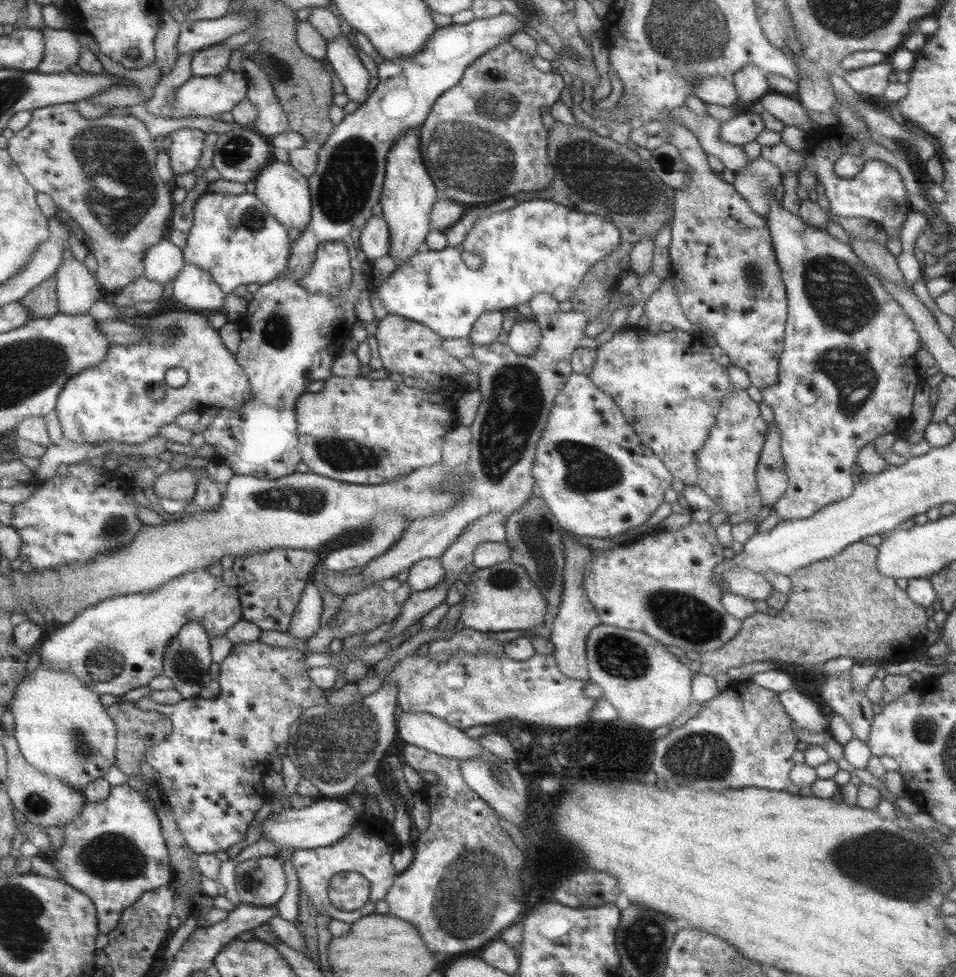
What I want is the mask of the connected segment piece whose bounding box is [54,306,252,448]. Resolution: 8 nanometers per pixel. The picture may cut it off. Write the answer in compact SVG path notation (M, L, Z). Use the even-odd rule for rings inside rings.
M175 306L175 308L177 308L177 310L179 310L179 312L163 312L163 314L157 314L157 316L153 316L153 318L151 318L151 322L153 322L153 326L151 326L151 330L147 330L147 332L142 332L142 336L141 336L141 341L139 341L139 343L137 343L137 344L133 344L133 345L126 345L126 346L122 346L122 345L113 345L113 344L111 344L111 345L109 345L109 349L107 349L107 355L105 355L105 360L103 360L103 362L100 362L100 363L99 363L99 364L98 364L98 365L97 365L97 366L90 366L90 367L89 367L89 368L84 368L84 369L83 369L83 370L80 370L80 371L79 371L79 372L78 372L78 373L77 373L77 374L74 374L74 375L73 375L73 376L71 376L71 378L68 378L68 379L67 379L67 380L66 380L66 381L65 381L65 382L64 382L64 385L63 385L63 388L62 388L62 389L61 389L61 390L60 390L60 391L59 391L59 394L58 394L58 395L57 395L57 398L56 398L56 405L55 405L55 406L54 406L54 411L55 411L55 412L56 412L56 417L57 417L57 420L58 420L58 423L59 423L59 426L60 426L60 430L61 430L61 432L62 432L62 436L64 436L64 437L65 437L65 438L66 438L66 439L67 439L67 440L70 440L70 441L71 441L71 442L76 442L76 443L77 443L77 444L101 444L101 443L106 443L106 444L107 444L107 445L108 445L108 446L110 446L110 447L111 447L111 448L113 448L113 447L114 447L114 446L117 446L117 445L118 445L118 444L119 444L119 443L124 443L124 442L125 442L125 444L141 444L141 443L142 443L142 442L145 442L145 441L146 441L146 440L147 440L147 439L148 439L148 438L149 438L149 437L152 437L152 436L155 436L155 435L157 435L157 434L158 434L158 432L157 432L157 430L159 430L159 428L161 428L161 426L163 426L163 424L169 424L169 423L170 423L170 422L174 422L174 420L175 420L175 419L176 419L176 416L177 416L177 415L178 415L178 414L181 414L181 413L184 413L184 412L187 412L187 411L198 411L198 412L200 412L200 413L201 413L201 412L203 412L203 411L204 411L204 410L205 410L205 409L207 409L207 408L208 408L208 407L212 407L212 406L216 406L216 407L218 407L218 408L226 408L226 409L227 409L227 410L237 410L237 409L238 409L238 408L239 408L239 407L240 407L240 406L241 406L241 405L242 405L242 404L243 404L243 403L244 403L244 402L245 402L245 401L246 401L246 400L247 400L247 399L248 399L248 398L250 398L250 396L252 396L252 390L251 390L251 387L250 387L250 384L249 384L249 379L248 379L248 378L247 378L247 375L246 375L246 374L245 374L245 373L244 373L244 370L243 370L243 369L242 369L242 368L241 368L241 367L240 367L240 366L239 366L239 365L238 365L238 364L237 364L237 363L236 363L236 360L235 360L235 358L234 358L234 356L233 356L233 355L231 355L231 353L229 353L229 351L227 351L227 348L226 348L226 347L225 347L225 346L224 346L224 345L223 345L223 344L221 344L221 338L220 338L220 336L219 336L219 333L218 333L218 331L217 331L217 330L213 330L213 329L212 329L212 328L211 328L211 327L210 327L210 326L208 326L208 324L207 324L207 321L206 321L206 315L205 315L205 313L199 313L199 312L191 312L191 311L185 311L185 310L184 310L184 309L178 309L178 307L177 307L177 306ZM173 367L181 367L181 368L183 368L183 369L184 369L184 370L185 370L185 371L186 371L186 372L187 372L187 374L188 374L188 379L187 379L187 381L186 381L186 383L185 383L185 384L184 384L184 385L183 385L183 386L181 386L181 387L179 387L179 388L172 388L172 387L169 387L169 386L166 386L166 389L165 389L165 398L163 398L163 400L158 400L158 401L157 401L157 402L151 402L151 400L149 400L149 398L147 398L147 387L148 387L148 386L149 386L149 384L155 384L155 383L159 383L159 384L161 384L161 383L163 383L163 384L164 384L164 385L165 385L165 383L164 383L164 380L163 380L163 374L165 374L165 370L169 370L169 368L173 368Z

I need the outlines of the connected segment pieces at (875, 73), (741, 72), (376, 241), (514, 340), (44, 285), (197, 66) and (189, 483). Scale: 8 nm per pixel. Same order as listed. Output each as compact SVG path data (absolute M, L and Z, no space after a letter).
M879 62L855 70L843 72L843 80L858 94L868 94L881 97L886 85L886 78L895 72L890 62Z
M753 63L739 67L739 70L736 70L729 77L738 94L734 106L741 112L749 110L754 102L759 101L765 93L769 92L766 73Z
M371 216L362 229L359 247L370 262L387 254L387 248L389 248L388 228L383 216Z
M521 316L509 330L506 346L515 355L531 356L535 353L541 336L537 321L533 317Z
M49 277L18 300L28 310L31 318L49 317L58 313L56 278Z
M217 43L195 51L190 58L190 71L193 76L215 76L225 72L230 59L230 50Z
M167 469L165 473L155 477L153 493L158 498L170 498L171 500L183 500L193 498L197 488L197 481L192 469Z

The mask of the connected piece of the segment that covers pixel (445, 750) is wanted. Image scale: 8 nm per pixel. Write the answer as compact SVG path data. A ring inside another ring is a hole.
M402 712L396 720L396 733L403 742L455 761L481 756L484 749L463 730L426 713Z

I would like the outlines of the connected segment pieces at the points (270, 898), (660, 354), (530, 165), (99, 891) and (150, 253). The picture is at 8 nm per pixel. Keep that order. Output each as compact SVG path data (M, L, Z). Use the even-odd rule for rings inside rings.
M276 856L249 858L236 864L234 885L241 903L275 905L285 892L287 878Z
M624 324L612 334L611 340L595 350L594 367L588 374L590 381L613 399L639 440L653 451L673 478L680 480L684 486L696 485L696 452L706 441L709 429L715 424L717 409L722 400L734 390L726 367L713 360L707 346L695 342L688 332L675 328L668 332L659 330L654 335L647 328Z
M507 41L498 44L491 50L486 50L485 54L482 54L482 56L471 62L463 71L459 82L449 90L443 92L443 94L440 94L439 98L435 99L435 102L431 105L427 113L426 119L418 128L420 155L423 159L423 166L426 166L427 174L430 174L431 182L434 182L435 190L437 190L437 199L447 199L463 204L465 214L474 208L488 208L493 205L496 200L503 198L503 196L509 196L509 194L535 192L535 190L541 192L542 189L547 188L554 177L554 168L546 153L547 130L543 128L543 124L541 123L541 112L539 112L539 108L541 108L541 106L549 107L558 97L564 97L567 86L568 80L563 73L557 69L548 72L538 70L533 66L531 57L527 53L517 50Z
M126 782L121 786L111 787L107 798L101 802L89 802L85 799L82 809L80 810L79 815L75 817L74 821L71 821L64 826L61 825L59 828L64 832L64 845L59 847L59 849L53 850L53 853L45 856L45 858L53 868L58 870L60 880L66 882L69 886L72 886L75 890L79 890L79 892L82 892L85 896L88 896L91 899L96 910L99 932L107 934L110 930L113 930L119 922L123 909L126 909L127 906L131 906L131 904L133 904L139 896L143 894L143 892L169 884L169 878L171 878L171 867L169 864L168 850L166 849L166 844L164 843L163 836L161 835L160 823L157 819L156 812L151 810L151 806L149 806L145 801L143 795L133 789L133 787L127 785Z
M167 238L153 244L143 256L144 278L168 287L183 269L182 250Z

